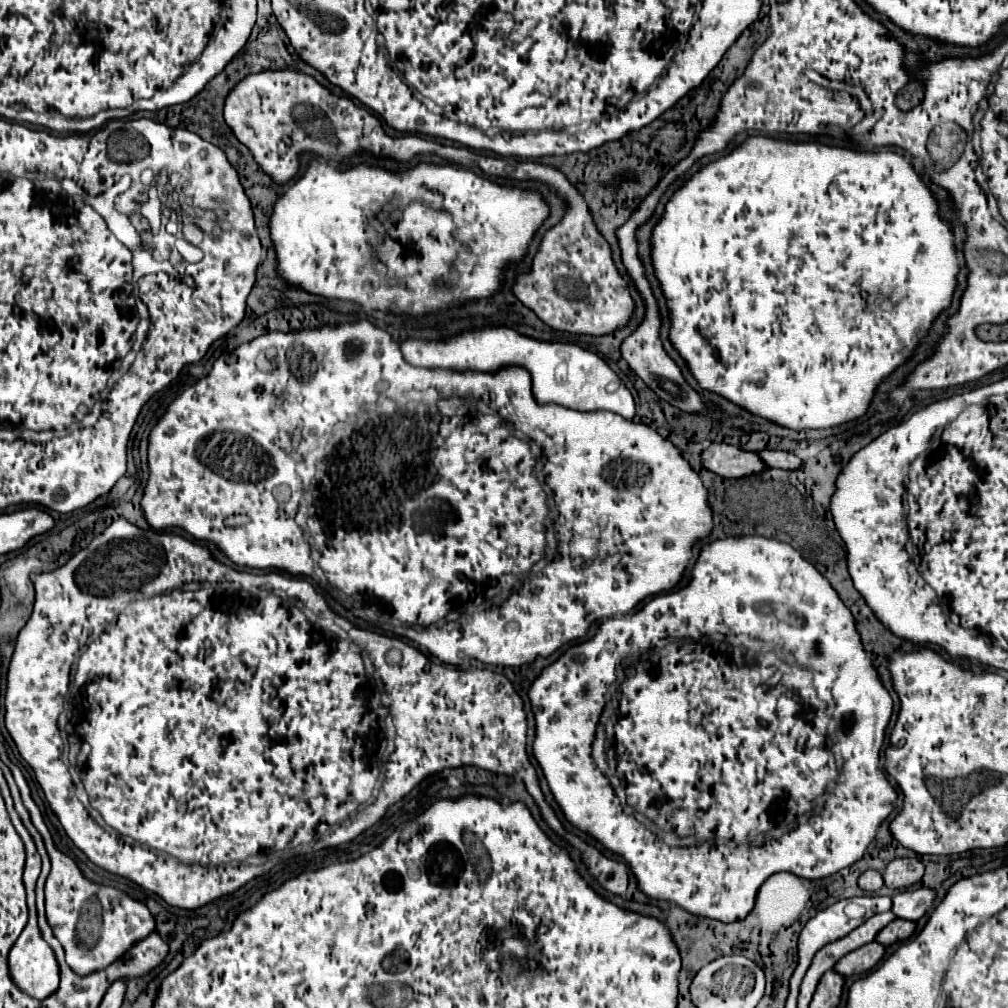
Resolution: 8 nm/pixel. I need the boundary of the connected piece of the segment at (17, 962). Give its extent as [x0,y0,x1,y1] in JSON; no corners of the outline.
[10,937,58,1001]

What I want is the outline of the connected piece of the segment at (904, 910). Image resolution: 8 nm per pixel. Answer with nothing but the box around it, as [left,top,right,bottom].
[892,889,934,921]

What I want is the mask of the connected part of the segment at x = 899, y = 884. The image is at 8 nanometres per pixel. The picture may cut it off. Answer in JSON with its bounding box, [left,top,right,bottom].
[884,859,924,889]

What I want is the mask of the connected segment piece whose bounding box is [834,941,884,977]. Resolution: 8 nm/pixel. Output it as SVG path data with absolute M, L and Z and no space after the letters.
M876 941L868 943L868 945L862 945L860 949L854 949L852 953L844 955L838 965L834 965L834 971L844 975L844 977L850 977L850 975L862 975L862 973L868 973L884 955L884 947L878 945Z

